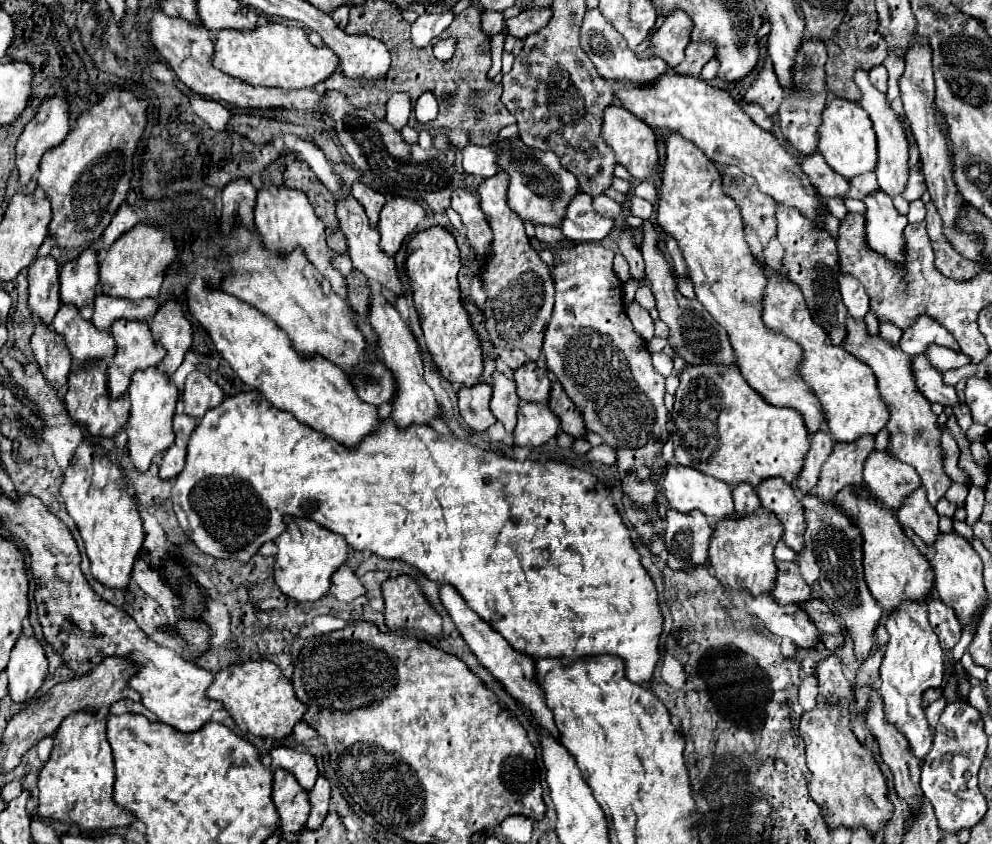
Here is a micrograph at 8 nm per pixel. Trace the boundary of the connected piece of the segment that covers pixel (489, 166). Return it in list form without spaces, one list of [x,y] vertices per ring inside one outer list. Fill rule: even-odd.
[[[469,144],[461,154],[463,154],[463,170],[469,174],[475,174],[477,178],[489,178],[495,172],[499,172],[493,146],[481,148],[481,146]]]

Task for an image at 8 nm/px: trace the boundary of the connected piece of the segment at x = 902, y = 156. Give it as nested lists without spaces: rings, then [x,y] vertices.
[[[861,72],[855,74],[855,82],[859,86],[859,90],[863,92],[863,98],[861,98],[861,106],[863,110],[869,114],[871,122],[873,122],[873,128],[875,128],[875,134],[877,134],[877,154],[879,154],[879,162],[877,162],[877,180],[879,180],[879,186],[885,194],[889,196],[897,196],[897,194],[903,194],[905,186],[907,186],[907,178],[909,178],[909,154],[907,154],[907,138],[903,134],[903,128],[901,128],[901,122],[897,120],[895,112],[891,110],[891,106],[887,104],[887,98],[885,94],[877,92],[877,88],[869,82],[869,76],[867,72]]]

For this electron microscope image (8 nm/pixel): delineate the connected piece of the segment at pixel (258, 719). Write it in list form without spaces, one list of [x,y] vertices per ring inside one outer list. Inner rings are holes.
[[[247,660],[231,664],[215,674],[213,684],[207,688],[207,696],[219,700],[229,710],[237,726],[253,736],[261,738],[285,738],[293,726],[303,718],[305,706],[295,698],[291,682],[283,676],[281,668],[271,660]]]

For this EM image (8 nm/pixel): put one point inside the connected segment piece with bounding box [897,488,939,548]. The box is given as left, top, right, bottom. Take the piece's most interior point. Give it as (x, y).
(919, 515)

